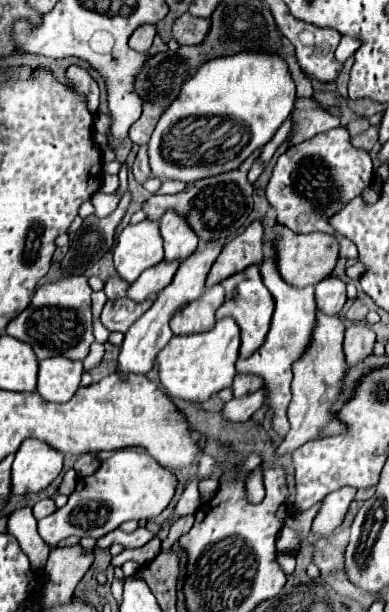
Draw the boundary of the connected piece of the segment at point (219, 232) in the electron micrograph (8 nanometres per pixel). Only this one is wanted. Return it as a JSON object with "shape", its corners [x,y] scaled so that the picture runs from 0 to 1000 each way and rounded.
{"shape":[[[661,243],[650,253],[640,253],[640,260],[630,260],[614,270],[614,276],[501,296],[455,319],[393,319],[368,335],[368,342],[378,345],[378,355],[409,358],[409,351],[419,351],[419,345],[450,342],[455,348],[481,355],[486,368],[496,371],[496,377],[512,384],[517,394],[548,394],[563,387],[584,391],[584,384],[594,387],[604,377],[614,377],[630,368],[630,361],[650,342],[650,302],[635,296],[635,279],[640,279],[645,266],[666,257],[666,250],[671,250],[671,243]]]}

